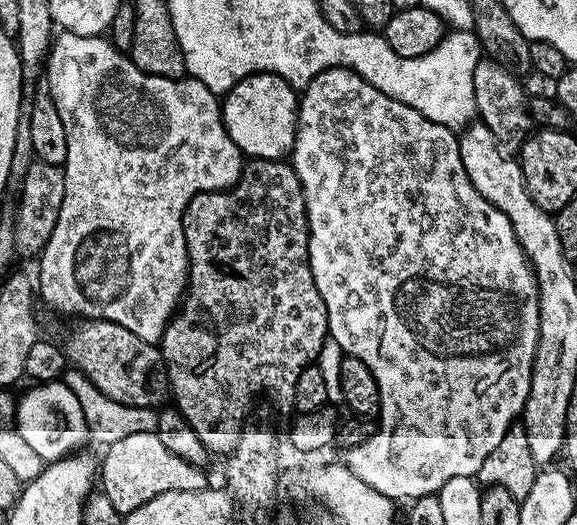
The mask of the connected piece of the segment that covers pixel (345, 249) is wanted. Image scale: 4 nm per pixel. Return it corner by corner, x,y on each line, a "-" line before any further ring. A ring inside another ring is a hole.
324,71
300,92
297,136
291,162
305,198
305,216
309,222
309,268
315,289
319,289
319,297
323,297
323,305
327,305
328,338
334,339
346,356
363,361
363,365
371,369
381,398
381,424
376,424
373,436
363,441
363,445
344,450
344,466
349,467
363,485
394,501
412,501
428,495
441,484
451,481
451,477
476,476
483,461
487,461
487,453
499,445
503,433
514,426
516,419
513,418
516,415
518,418
525,410
531,389
533,358
539,341
537,279
511,229
511,221
507,221
507,217
503,217
503,213
499,213
499,209
495,209
495,205
488,203
477,192
475,185
471,185
471,177
467,177
467,169
463,169
458,136
450,128
423,117
423,113
411,109
411,105
403,105
403,101
387,97
387,93
379,93
375,85
354,71
-
387,307
393,311
397,321
397,353
379,353
379,313
385,313

